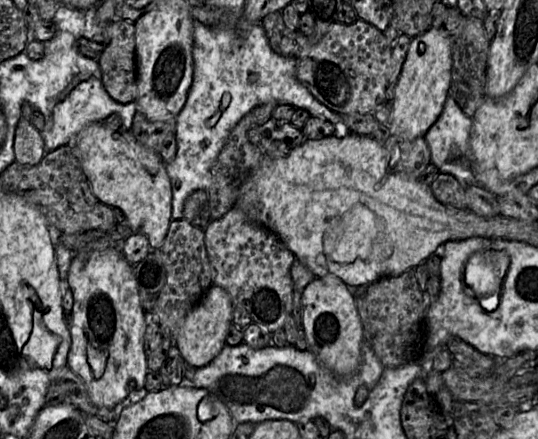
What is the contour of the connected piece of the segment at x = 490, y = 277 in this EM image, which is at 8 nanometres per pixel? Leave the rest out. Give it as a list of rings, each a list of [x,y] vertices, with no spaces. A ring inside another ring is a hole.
[[[495,250],[478,251],[470,256],[465,268],[465,284],[478,298],[496,293],[496,275],[493,260],[486,254]]]

